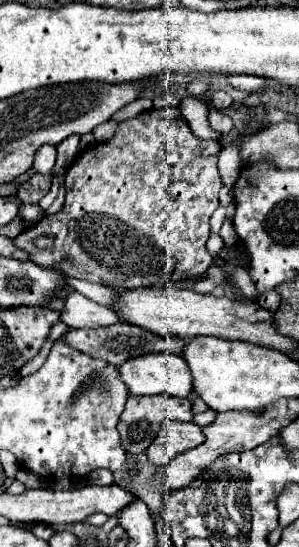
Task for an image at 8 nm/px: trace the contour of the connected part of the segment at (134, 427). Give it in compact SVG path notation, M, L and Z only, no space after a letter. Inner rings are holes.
M168 394L128 396L126 408L124 408L124 412L120 416L120 422L118 422L118 432L120 432L120 438L122 438L122 446L126 448L128 454L142 454L142 452L148 450L148 446L156 438L156 432L160 432L160 424L164 424L164 420L190 422L192 418L194 418L194 412L192 412L192 402L190 400L168 396ZM122 422L126 426L122 426Z

